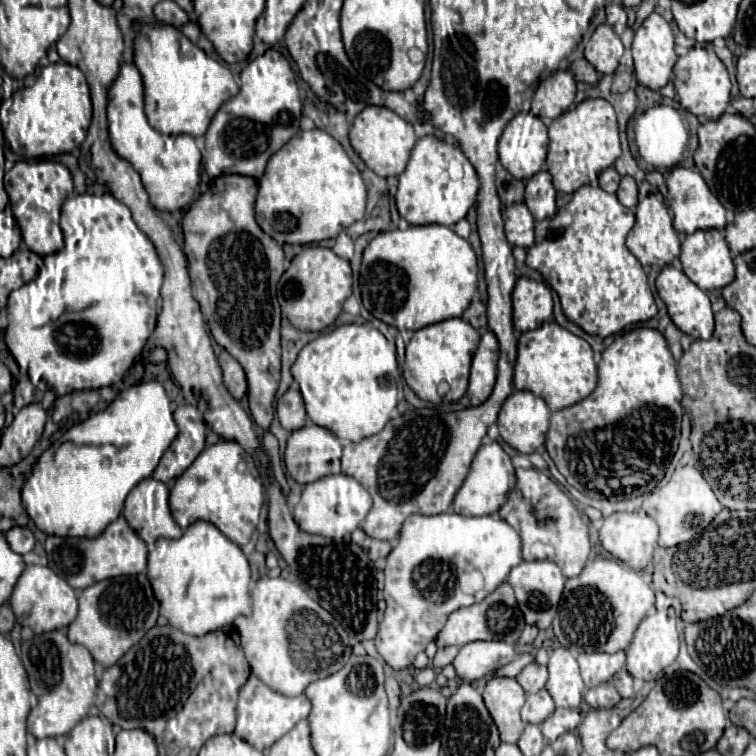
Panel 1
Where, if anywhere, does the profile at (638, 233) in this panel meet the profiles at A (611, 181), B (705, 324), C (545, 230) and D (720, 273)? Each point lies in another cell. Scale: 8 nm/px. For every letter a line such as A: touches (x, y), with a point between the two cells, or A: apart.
A: apart
B: touches (666, 265)
C: touches (628, 248)
D: touches (679, 248)

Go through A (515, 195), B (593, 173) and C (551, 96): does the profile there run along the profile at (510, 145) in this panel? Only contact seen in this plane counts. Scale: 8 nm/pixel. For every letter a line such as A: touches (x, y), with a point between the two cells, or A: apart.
A: touches (511, 173)
B: touches (547, 145)
C: touches (535, 115)

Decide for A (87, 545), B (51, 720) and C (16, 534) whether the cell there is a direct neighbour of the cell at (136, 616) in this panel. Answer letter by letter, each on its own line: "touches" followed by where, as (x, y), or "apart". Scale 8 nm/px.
A: touches (110, 578)
B: touches (79, 644)
C: apart

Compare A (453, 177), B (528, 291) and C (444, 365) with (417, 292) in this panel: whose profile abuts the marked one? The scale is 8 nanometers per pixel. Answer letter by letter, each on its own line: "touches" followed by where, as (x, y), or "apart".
A: touches (440, 224)
B: apart
C: touches (436, 323)

